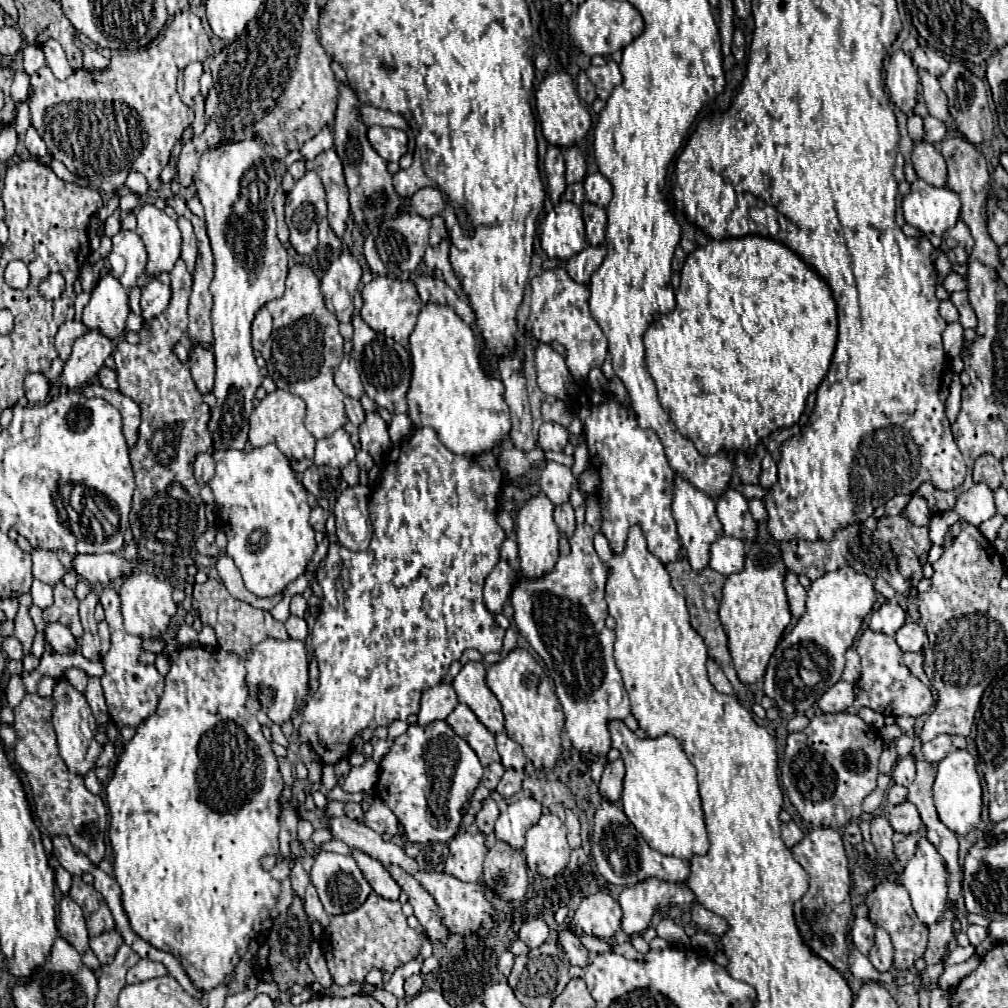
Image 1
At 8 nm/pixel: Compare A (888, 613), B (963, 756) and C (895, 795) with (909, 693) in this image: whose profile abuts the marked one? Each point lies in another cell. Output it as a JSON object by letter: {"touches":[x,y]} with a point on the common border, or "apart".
{"A":{"touches":[881,631]},"B":"apart","C":"apart"}

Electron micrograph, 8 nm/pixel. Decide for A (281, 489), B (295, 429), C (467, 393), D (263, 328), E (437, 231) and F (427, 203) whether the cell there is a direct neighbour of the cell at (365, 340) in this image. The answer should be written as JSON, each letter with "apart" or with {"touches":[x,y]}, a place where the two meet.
{"A":"apart","B":"apart","C":{"touches":[410,378]},"D":"apart","E":"apart","F":"apart"}

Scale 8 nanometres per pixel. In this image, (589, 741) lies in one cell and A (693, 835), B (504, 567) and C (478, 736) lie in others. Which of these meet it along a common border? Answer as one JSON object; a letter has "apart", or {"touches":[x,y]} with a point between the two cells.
{"A":{"touches":[609,729]},"B":{"touches":[513,589]},"C":"apart"}

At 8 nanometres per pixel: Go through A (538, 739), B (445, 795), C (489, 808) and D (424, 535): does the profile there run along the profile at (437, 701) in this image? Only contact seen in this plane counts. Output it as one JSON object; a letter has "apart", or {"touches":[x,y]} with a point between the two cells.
{"A":"apart","B":{"touches":[429,723]},"C":"apart","D":{"touches":[423,692]}}

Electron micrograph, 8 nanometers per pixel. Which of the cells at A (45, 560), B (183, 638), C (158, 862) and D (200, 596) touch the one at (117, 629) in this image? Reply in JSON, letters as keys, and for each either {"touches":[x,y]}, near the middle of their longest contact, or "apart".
{"A":"apart","B":"apart","C":{"touches":[157,704]},"D":"apart"}

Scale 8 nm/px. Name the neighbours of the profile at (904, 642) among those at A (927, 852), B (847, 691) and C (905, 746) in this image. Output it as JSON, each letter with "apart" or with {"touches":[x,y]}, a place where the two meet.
{"A":"apart","B":"apart","C":"apart"}

